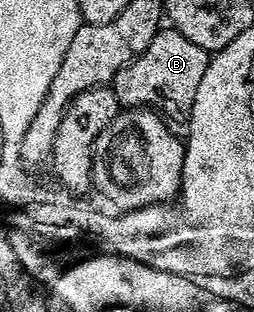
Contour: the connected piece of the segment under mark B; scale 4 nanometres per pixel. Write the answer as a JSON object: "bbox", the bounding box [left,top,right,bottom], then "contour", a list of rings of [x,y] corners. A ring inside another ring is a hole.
{"bbox":[110,29,209,124],"contour":[[[162,29],[146,45],[138,57],[134,57],[125,67],[118,69],[110,84],[118,97],[121,108],[147,107],[159,111],[169,124],[187,124],[194,109],[194,97],[198,97],[198,85],[208,68],[209,52],[203,51],[194,41],[186,41],[182,33],[175,29]]]}

